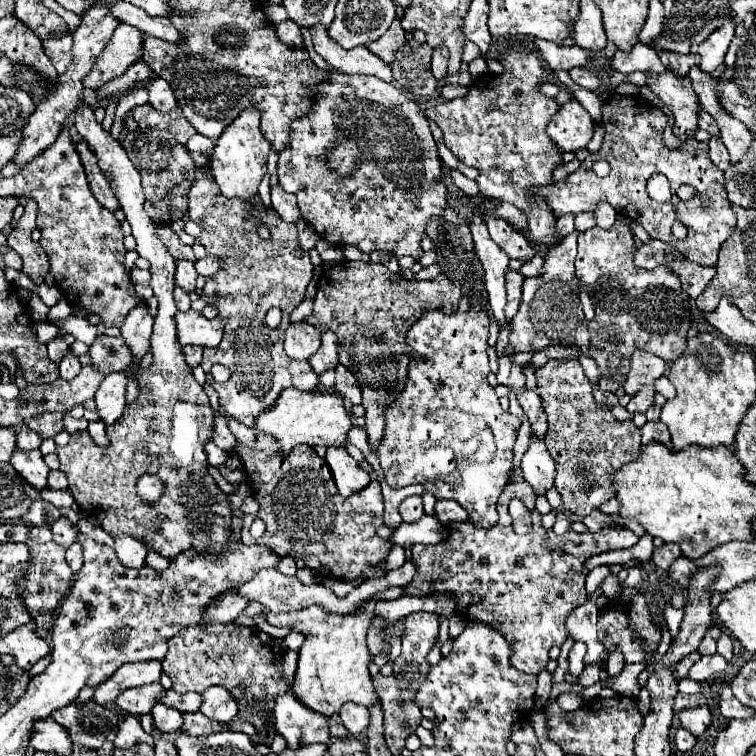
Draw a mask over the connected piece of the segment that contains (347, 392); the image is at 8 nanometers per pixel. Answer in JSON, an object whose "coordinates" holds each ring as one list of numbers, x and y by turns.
{"coordinates":[[344,365,336,367,336,385,334,385,334,391,340,397,348,399,352,405,360,405,360,399,362,399,360,387,358,387,356,379,352,377,352,373]]}

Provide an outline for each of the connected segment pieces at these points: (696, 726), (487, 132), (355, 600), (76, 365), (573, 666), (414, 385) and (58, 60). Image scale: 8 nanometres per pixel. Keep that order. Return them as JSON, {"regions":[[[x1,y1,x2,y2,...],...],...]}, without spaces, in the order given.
{"regions":[[[698,705,698,707,688,707,688,709,682,709,678,713,678,721,680,725,690,731,694,737,700,737,708,727,710,727,710,709,706,705]],[[506,41,500,49,500,63,504,67,500,75,476,77,468,87,468,95,428,109,426,117,442,129,444,143,454,157,478,169,476,183,486,201,516,205,526,215,526,227,516,231,532,243,552,249,560,241,556,231,558,217,544,203,544,197,530,195,530,187,552,185,554,169,564,165,562,151,546,133,546,125,560,105,538,91,546,71,538,49,528,49,526,41]],[[408,559,400,569,388,571,388,573,384,573,382,577,366,579,360,587,356,587,354,591,350,591,346,597,338,599,328,587,324,587,324,585,320,585,320,583,306,587,306,585,302,585,296,577,286,577,286,575,282,575,282,573,276,571,276,569,264,569,262,573,256,573,252,581,240,585,240,587,236,589,236,593,242,595,242,597,246,597,246,599,250,599,250,601,260,601,262,605,266,605,266,607,268,607,270,611,274,611,274,613,298,611,298,609,304,609,304,607,310,607,310,605,322,605,322,607,326,607,326,611,330,611,330,613,350,613,350,611,354,611,362,601,372,599,376,593,380,593,380,591,384,591,384,589,388,589,388,587,406,587,406,585,414,579,416,571,418,571,416,563,414,563,412,559]],[[68,351,68,353,64,355,64,359,58,363,58,369,60,369,60,375,62,375,64,379,72,379,72,377,76,377,76,375,80,373,82,365,80,365,78,357]],[[576,641,574,645,572,645,572,649,570,649,570,657,568,657,568,661,570,661,570,673,572,675,580,675,582,673,582,669,584,669,584,655,586,655,586,645,582,643,582,641]],[[430,309,412,325,406,335,410,345,410,369,404,391,394,399,386,413,384,437,374,451,392,489,420,483,436,499,454,499,468,513,476,529,490,529,498,523,496,499,506,485,512,469,512,449,520,429,520,419,504,411,498,403,494,387,488,383,488,325,490,317,484,309,442,313]],[[50,33,46,39,42,39,42,45,58,75,62,75,72,63,72,33]]]}

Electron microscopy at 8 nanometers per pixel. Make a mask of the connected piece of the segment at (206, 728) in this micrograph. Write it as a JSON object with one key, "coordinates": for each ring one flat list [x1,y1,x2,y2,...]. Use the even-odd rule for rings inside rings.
{"coordinates":[[186,713,184,715,184,725,186,725,186,731,194,737,204,737,204,735,210,735,210,733,228,731,226,723,210,721,208,717,202,717,202,713]]}

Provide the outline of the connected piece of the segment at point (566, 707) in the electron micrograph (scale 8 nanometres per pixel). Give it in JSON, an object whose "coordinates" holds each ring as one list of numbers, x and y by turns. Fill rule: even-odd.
{"coordinates":[[562,693,556,703,560,705,562,711,572,711,572,709,578,709,582,705,582,697,576,695,576,693]]}

